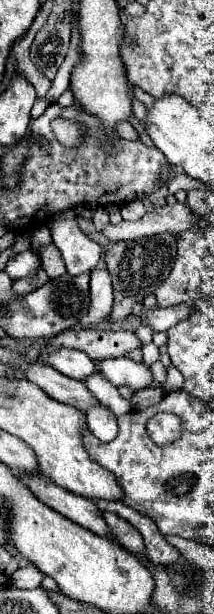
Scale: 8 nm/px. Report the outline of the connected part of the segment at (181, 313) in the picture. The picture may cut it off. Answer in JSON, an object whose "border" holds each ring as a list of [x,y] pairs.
{"border":[[[164,307],[146,313],[142,319],[144,325],[150,325],[154,331],[166,331],[180,323],[180,319],[188,319],[188,315],[192,315],[192,307]]]}

